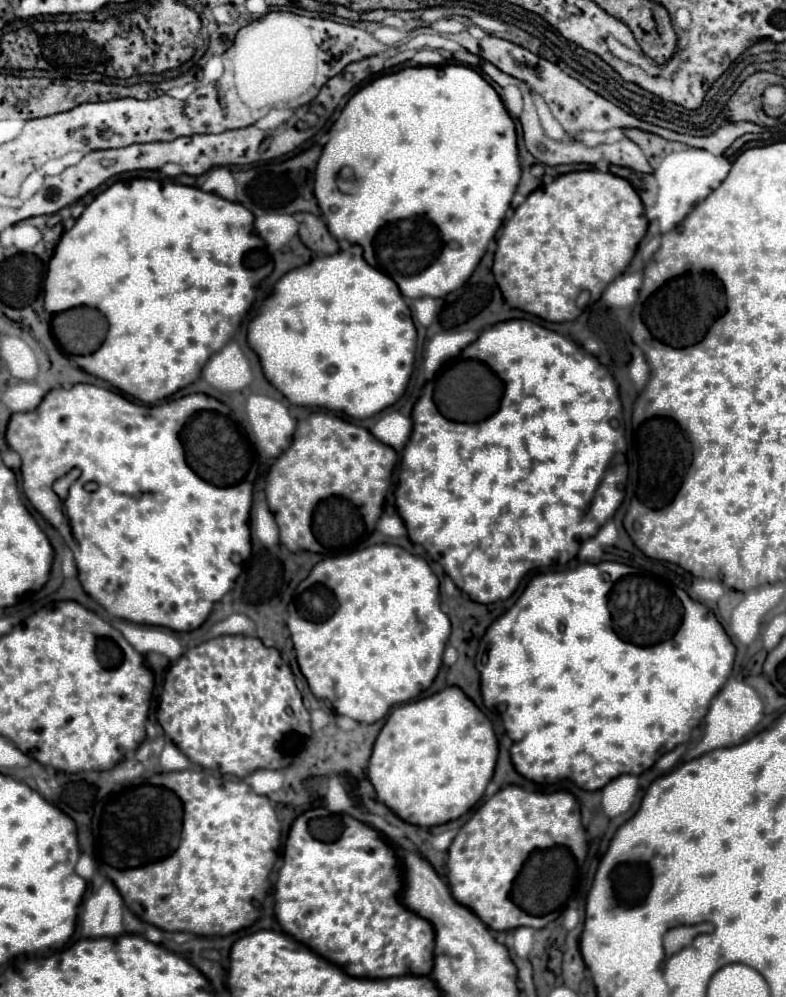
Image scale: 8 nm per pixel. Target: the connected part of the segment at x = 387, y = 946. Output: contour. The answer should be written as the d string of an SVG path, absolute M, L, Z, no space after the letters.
M315 807L309 809L305 813L301 813L287 835L285 841L285 853L283 853L283 867L279 869L277 875L277 883L275 883L275 915L279 925L285 929L285 933L289 933L293 939L305 943L311 951L315 951L319 957L331 961L333 965L337 965L341 971L345 971L351 977L365 977L365 979L381 979L381 977L399 977L399 975L417 975L417 977L427 977L433 969L433 929L431 925L417 917L413 911L405 909L399 905L397 897L401 895L401 869L395 857L395 851L387 845L387 841L371 827L367 827L365 823L347 817L345 813L329 813L323 807Z

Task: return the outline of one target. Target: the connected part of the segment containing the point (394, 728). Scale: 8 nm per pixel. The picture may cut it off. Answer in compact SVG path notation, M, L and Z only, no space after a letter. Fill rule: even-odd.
M447 687L427 699L399 705L387 717L371 759L369 779L377 797L399 819L419 827L435 827L461 817L472 810L484 795L497 761L497 737L491 721L465 697L459 687Z

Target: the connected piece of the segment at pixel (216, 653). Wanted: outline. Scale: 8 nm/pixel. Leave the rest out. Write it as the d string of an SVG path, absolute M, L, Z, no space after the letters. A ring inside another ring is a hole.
M225 635L199 643L171 663L163 681L157 721L191 763L235 777L245 777L255 769L281 769L283 755L279 743L283 737L287 733L305 735L311 729L309 713L303 707L289 665L281 659L277 649L269 649L257 637L247 635Z

